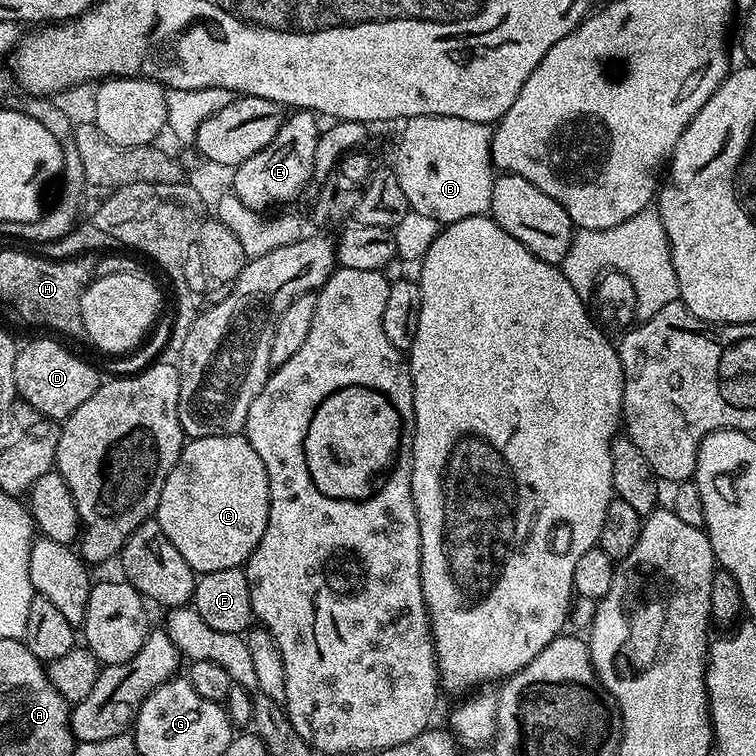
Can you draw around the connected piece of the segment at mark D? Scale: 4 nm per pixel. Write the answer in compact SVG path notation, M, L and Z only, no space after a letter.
M59 339L56 340L32 340L25 348L23 345L14 362L14 382L16 395L23 403L53 422L63 422L82 406L82 402L86 402L86 398L99 390L102 377L82 357L75 356L59 344Z

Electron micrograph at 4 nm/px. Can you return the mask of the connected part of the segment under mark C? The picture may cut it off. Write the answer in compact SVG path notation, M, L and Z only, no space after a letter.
M243 435L197 436L189 439L170 470L158 498L154 519L162 526L162 534L174 542L174 550L186 558L193 572L203 574L247 565L250 554L266 534L270 510L268 475L262 458Z

